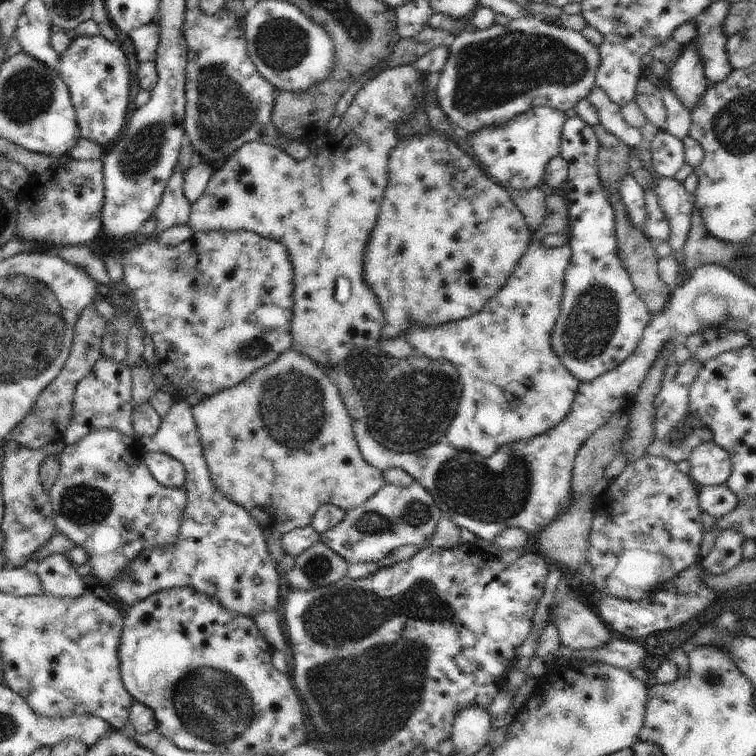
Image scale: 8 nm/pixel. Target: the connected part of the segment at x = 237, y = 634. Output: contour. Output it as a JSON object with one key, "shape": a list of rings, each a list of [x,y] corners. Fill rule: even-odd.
{"shape":[[[174,587],[170,590],[160,591],[151,594],[146,600],[131,606],[130,610],[123,615],[123,633],[119,646],[120,670],[123,685],[132,695],[132,698],[144,704],[154,711],[154,718],[157,720],[155,728],[162,736],[178,746],[178,748],[199,753],[232,753],[232,754],[261,754],[276,752],[279,755],[287,753],[298,745],[306,743],[306,726],[302,721],[304,706],[300,702],[299,694],[296,692],[291,677],[278,671],[272,665],[272,648],[269,642],[266,642],[260,629],[256,626],[254,620],[250,617],[237,615],[235,612],[226,611],[220,606],[218,601],[214,601],[205,594],[196,592],[193,588]],[[200,672],[208,672],[206,678],[201,678]]]}

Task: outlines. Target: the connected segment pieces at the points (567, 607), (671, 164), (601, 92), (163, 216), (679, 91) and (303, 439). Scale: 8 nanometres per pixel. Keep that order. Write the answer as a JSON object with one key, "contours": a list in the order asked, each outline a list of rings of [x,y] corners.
{"contours":[[[[570,595],[552,614],[561,644],[575,651],[596,650],[613,638],[610,630],[593,608]]],[[[660,129],[648,144],[652,154],[652,175],[674,177],[685,162],[683,140]]],[[[598,85],[590,91],[587,99],[596,107],[599,123],[606,132],[617,136],[631,149],[644,145],[640,129],[631,127],[624,119],[621,106],[610,100],[608,93]]],[[[171,178],[164,189],[160,204],[153,212],[156,219],[154,238],[161,238],[165,230],[188,224],[191,204],[183,191],[183,178]]],[[[697,38],[677,54],[674,66],[669,70],[669,87],[680,102],[691,112],[699,105],[704,91],[709,87],[703,62],[697,54]]],[[[290,348],[281,354],[273,363],[267,367],[257,370],[248,378],[245,378],[238,386],[227,388],[218,394],[207,398],[203,403],[193,408],[196,426],[199,428],[201,445],[203,446],[203,457],[209,468],[209,475],[213,485],[223,492],[223,495],[233,503],[239,504],[258,521],[258,524],[267,534],[279,532],[285,535],[295,528],[304,528],[311,524],[314,513],[320,506],[333,504],[345,511],[355,509],[366,502],[373,494],[376,494],[385,483],[383,472],[369,462],[364,460],[360,452],[355,432],[354,422],[340,396],[334,381],[324,372],[324,368],[317,365],[311,358],[302,355]]]]}

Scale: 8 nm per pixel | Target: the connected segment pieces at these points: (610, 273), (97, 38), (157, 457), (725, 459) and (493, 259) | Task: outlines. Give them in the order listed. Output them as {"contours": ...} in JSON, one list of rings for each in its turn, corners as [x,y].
{"contours":[[[[578,116],[567,119],[561,132],[560,155],[569,164],[563,195],[569,206],[567,243],[571,248],[571,257],[565,270],[561,313],[551,334],[551,345],[562,364],[576,378],[586,382],[617,367],[634,352],[652,315],[646,303],[635,293],[632,279],[619,258],[615,210],[602,186],[597,165],[598,149],[599,142],[593,127]]],[[[100,34],[77,36],[59,60],[58,72],[68,87],[81,136],[99,145],[116,142],[127,123],[126,106],[130,90],[130,71],[118,43],[110,42]]],[[[158,450],[146,452],[144,463],[162,486],[182,487],[186,481],[186,465],[172,455]]],[[[714,442],[698,445],[691,452],[688,462],[691,464],[689,475],[700,488],[705,486],[722,485],[730,478],[732,469],[730,455]]],[[[433,129],[428,130],[423,137],[416,137],[408,141],[402,141],[394,147],[390,153],[389,179],[387,189],[381,200],[381,206],[375,227],[371,230],[368,242],[363,250],[363,267],[365,270],[365,283],[373,290],[381,306],[383,316],[383,327],[380,340],[404,338],[411,327],[420,327],[421,329],[433,329],[434,327],[445,325],[450,321],[459,321],[478,314],[486,303],[505,285],[505,282],[514,272],[515,266],[524,256],[527,248],[534,238],[534,232],[530,230],[524,215],[510,198],[508,191],[492,182],[480,170],[478,164],[474,162],[471,156],[468,156],[459,146],[456,146],[450,139],[443,135],[438,135]]]]}

